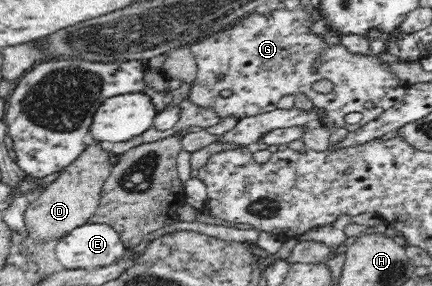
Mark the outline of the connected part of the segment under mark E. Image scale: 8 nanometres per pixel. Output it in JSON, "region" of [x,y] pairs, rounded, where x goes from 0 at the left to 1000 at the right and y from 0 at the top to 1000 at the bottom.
{"region":[[[204,776],[134,836],[127,888],[148,941],[204,941],[269,920],[289,871],[255,787]]]}

